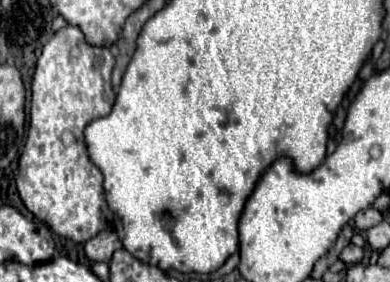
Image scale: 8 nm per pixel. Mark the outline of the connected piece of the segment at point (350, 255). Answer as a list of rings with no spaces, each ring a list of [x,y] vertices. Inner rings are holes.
[[[354,243],[346,245],[346,247],[342,249],[342,253],[340,253],[340,259],[342,259],[346,265],[354,265],[354,263],[362,261],[362,257],[364,257],[364,249],[362,249],[362,247],[356,247]]]

